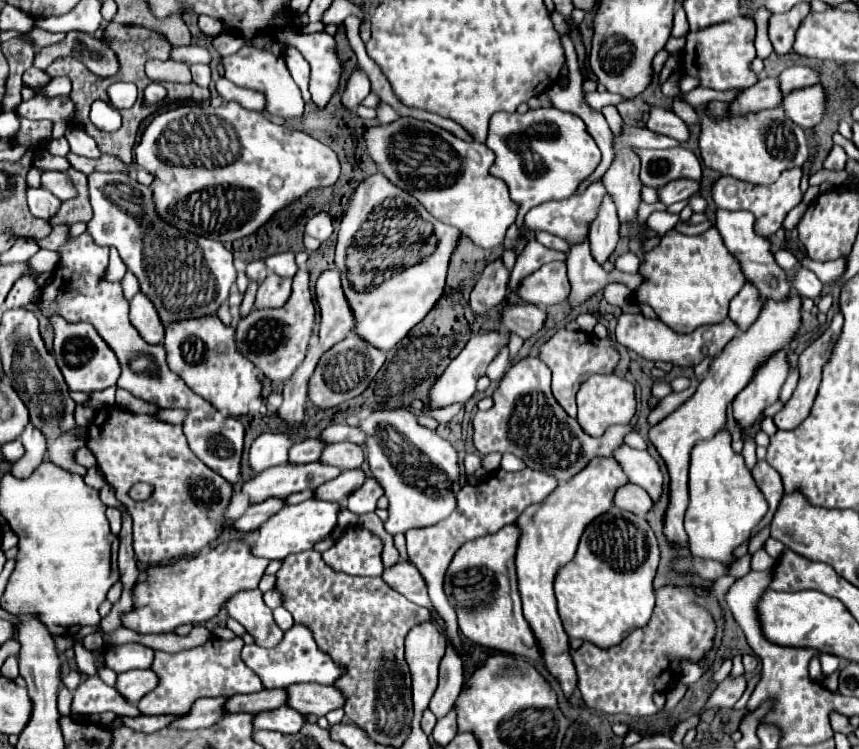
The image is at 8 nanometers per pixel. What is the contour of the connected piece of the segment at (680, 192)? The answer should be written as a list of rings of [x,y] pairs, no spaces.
[[[676,179],[676,181],[670,181],[666,187],[658,189],[658,195],[660,195],[660,201],[664,205],[672,205],[676,201],[684,201],[684,199],[690,199],[692,195],[696,195],[700,189],[700,183],[698,181],[690,181],[690,179]]]

